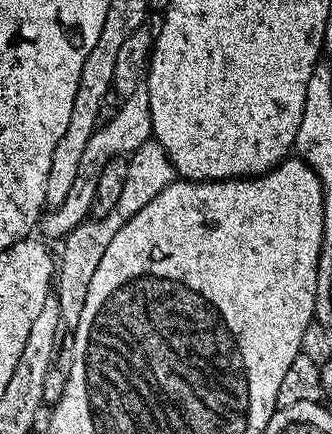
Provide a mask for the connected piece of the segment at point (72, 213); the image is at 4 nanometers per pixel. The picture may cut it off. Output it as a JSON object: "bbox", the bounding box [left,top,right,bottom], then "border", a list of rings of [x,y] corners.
{"bbox":[40,86,152,242],"border":[[[141,86],[138,90],[133,91],[131,96],[124,100],[122,106],[123,108],[107,124],[105,121],[101,126],[95,128],[92,138],[88,138],[88,146],[85,147],[84,154],[80,158],[80,171],[77,172],[76,179],[72,182],[72,187],[68,190],[64,202],[60,202],[60,206],[47,211],[41,217],[40,229],[42,228],[43,232],[41,235],[47,241],[61,242],[65,240],[69,232],[76,230],[76,226],[80,226],[88,219],[96,182],[99,181],[100,174],[103,173],[104,166],[107,166],[108,162],[112,162],[114,157],[129,157],[137,151],[142,143],[151,139],[152,114],[148,106],[146,87]]]}

